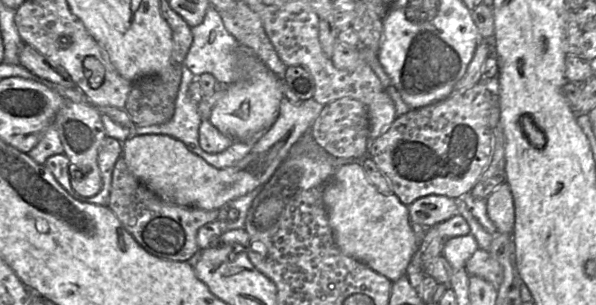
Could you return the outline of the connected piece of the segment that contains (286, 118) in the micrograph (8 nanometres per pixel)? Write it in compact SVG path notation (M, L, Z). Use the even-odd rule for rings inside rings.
M283 98L280 111L273 125L264 132L258 140L252 140L250 152L237 164L226 168L215 168L200 156L191 152L186 145L171 136L162 134L131 135L123 143L123 155L127 166L133 175L144 185L155 192L164 201L182 207L194 207L203 210L220 209L230 201L241 197L264 185L280 164L289 156L291 147L306 133L308 133L319 116L324 105L314 99L292 103Z

